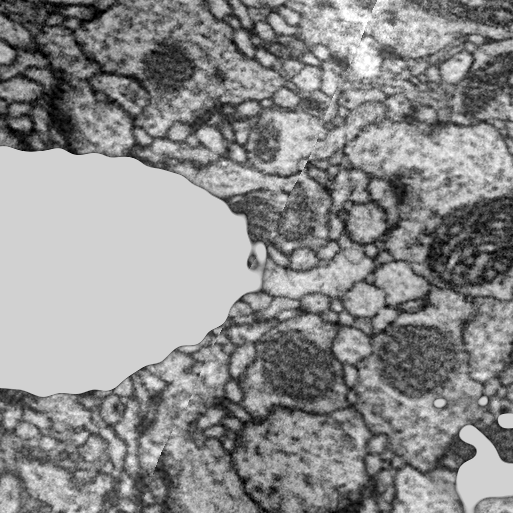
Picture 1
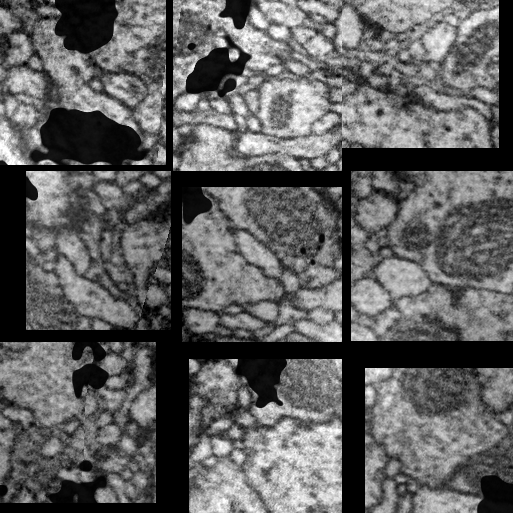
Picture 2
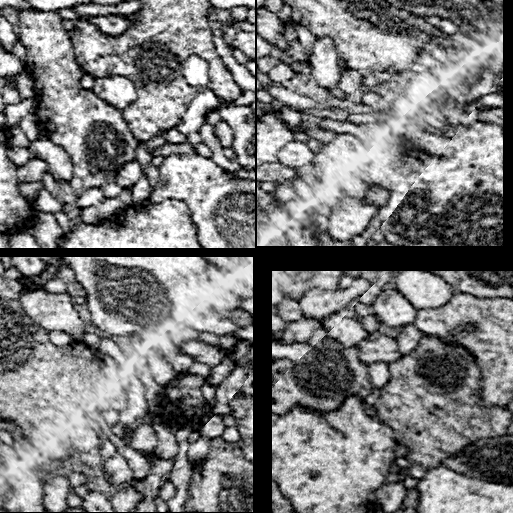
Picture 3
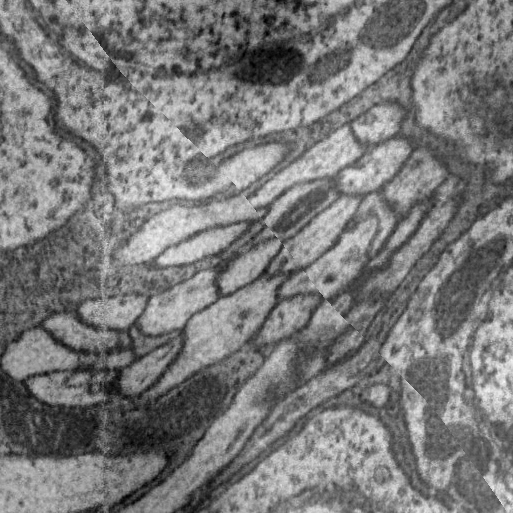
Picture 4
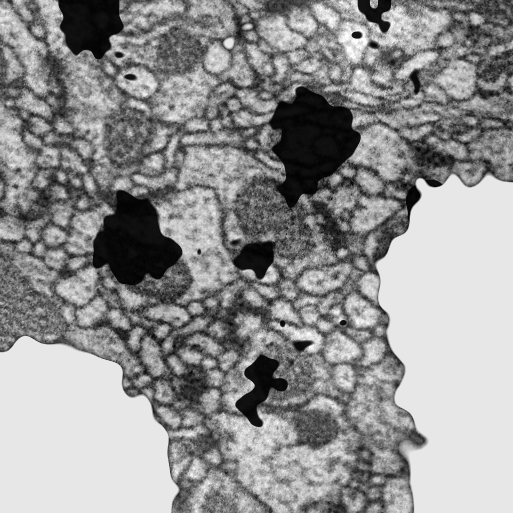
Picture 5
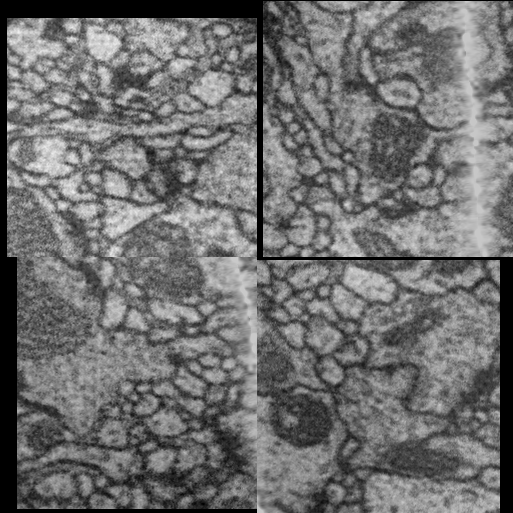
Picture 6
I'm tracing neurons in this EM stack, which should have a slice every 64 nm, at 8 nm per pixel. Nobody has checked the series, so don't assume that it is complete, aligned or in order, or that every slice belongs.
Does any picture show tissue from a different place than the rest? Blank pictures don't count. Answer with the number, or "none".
4

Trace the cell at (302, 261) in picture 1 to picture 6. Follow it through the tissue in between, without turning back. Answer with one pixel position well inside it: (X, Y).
(312, 276)

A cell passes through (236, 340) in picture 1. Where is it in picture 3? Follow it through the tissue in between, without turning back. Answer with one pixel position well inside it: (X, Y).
(200, 353)

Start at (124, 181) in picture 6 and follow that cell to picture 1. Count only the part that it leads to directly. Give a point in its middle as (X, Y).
(384, 194)

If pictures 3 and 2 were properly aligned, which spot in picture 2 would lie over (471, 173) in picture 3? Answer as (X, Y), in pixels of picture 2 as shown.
(473, 186)

